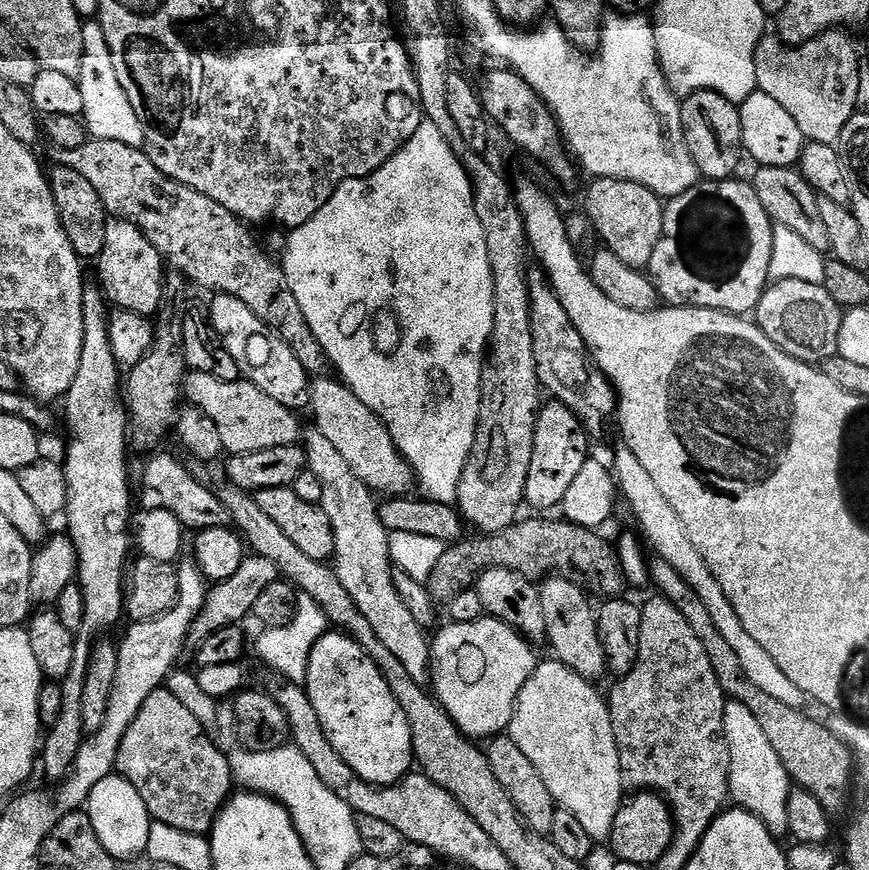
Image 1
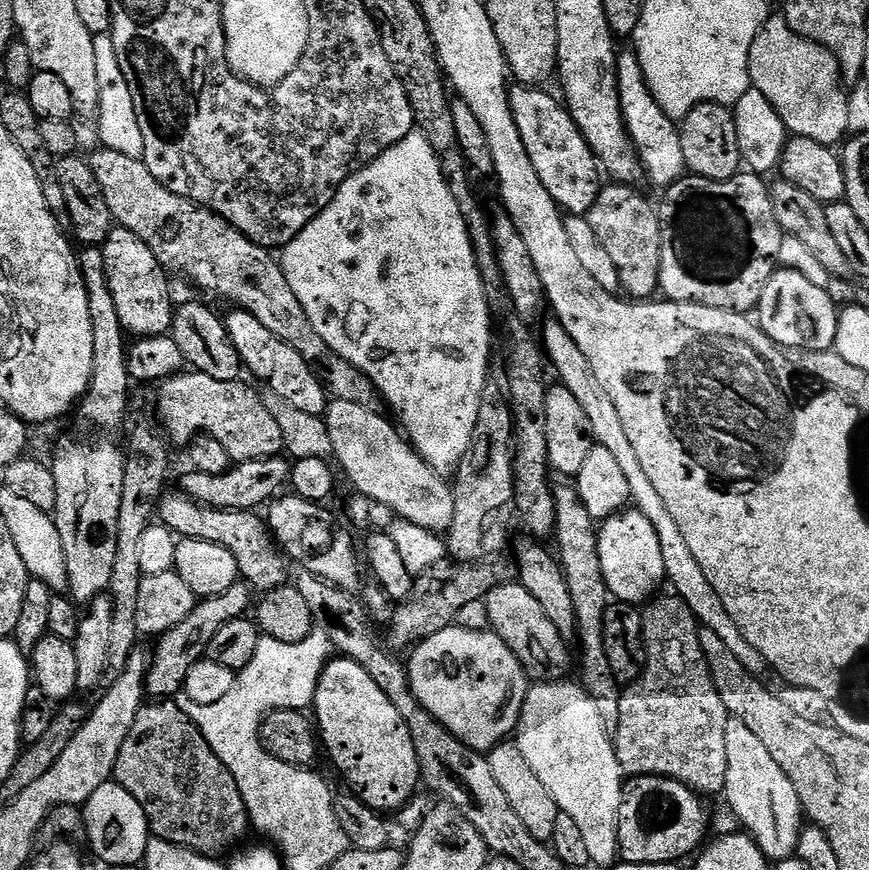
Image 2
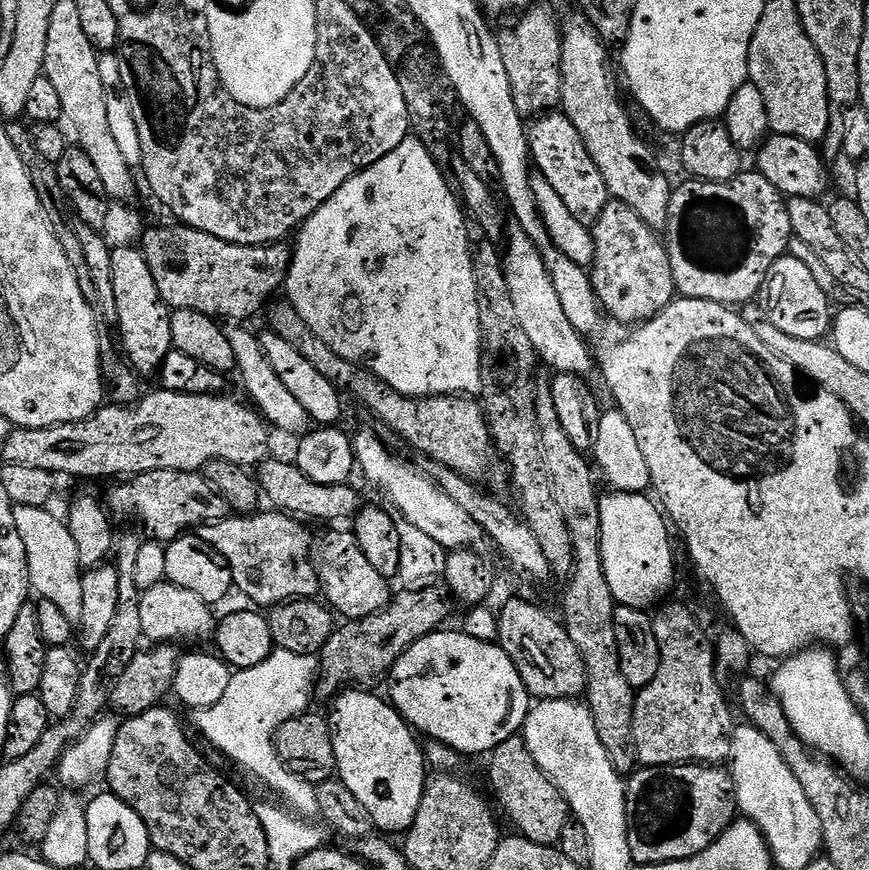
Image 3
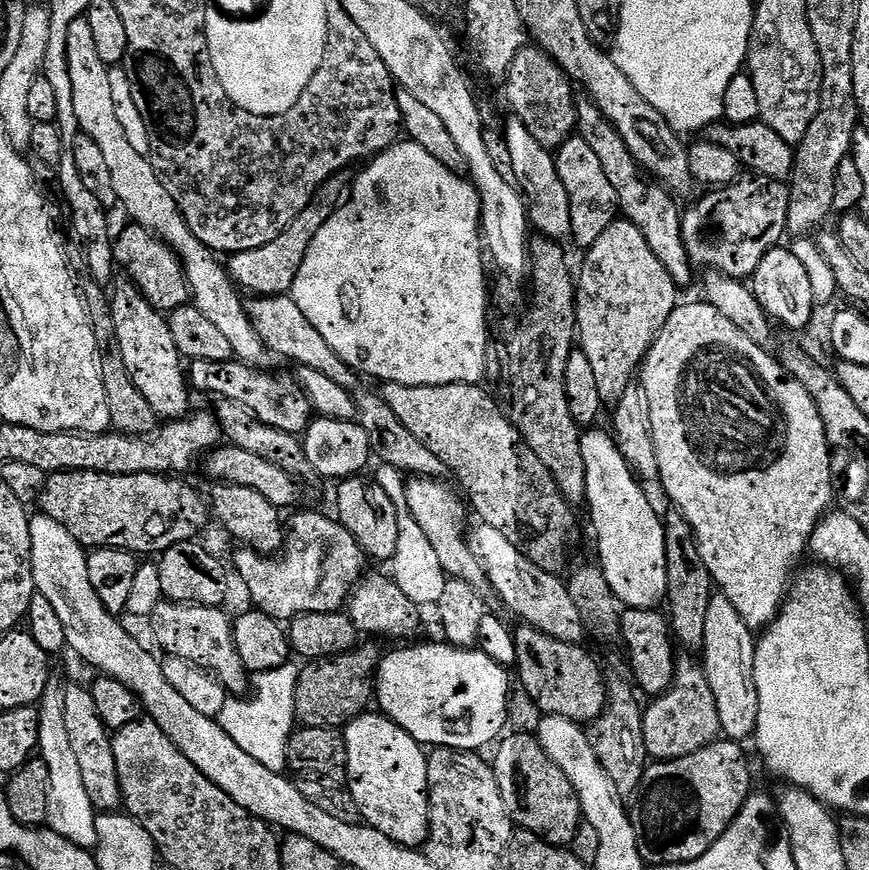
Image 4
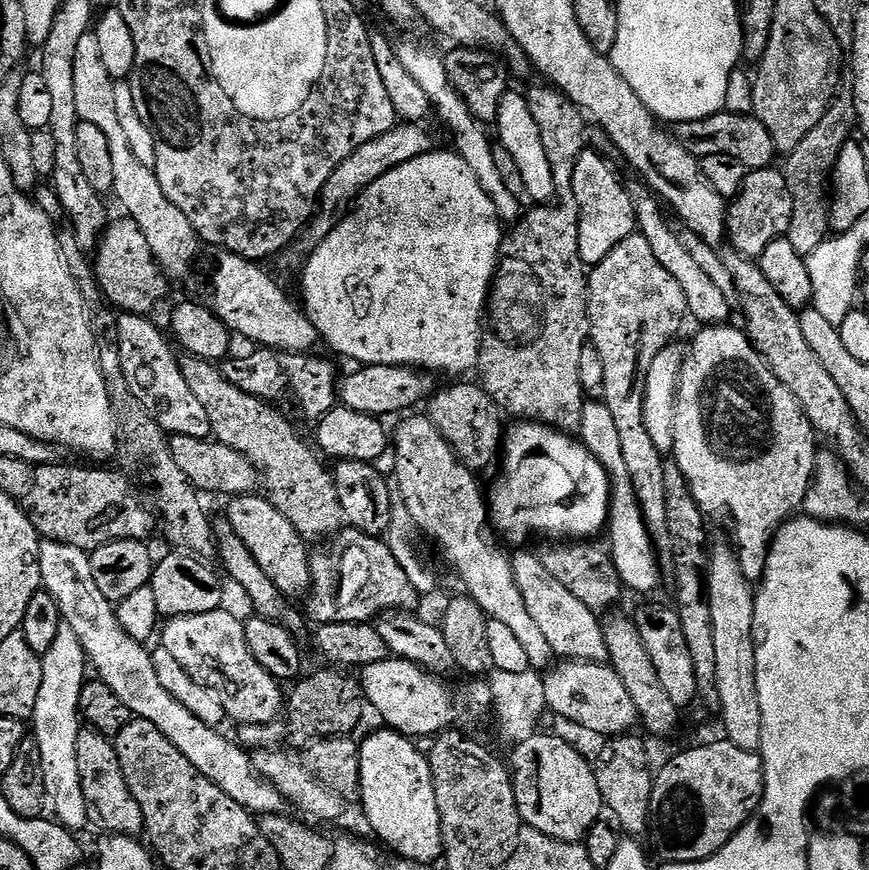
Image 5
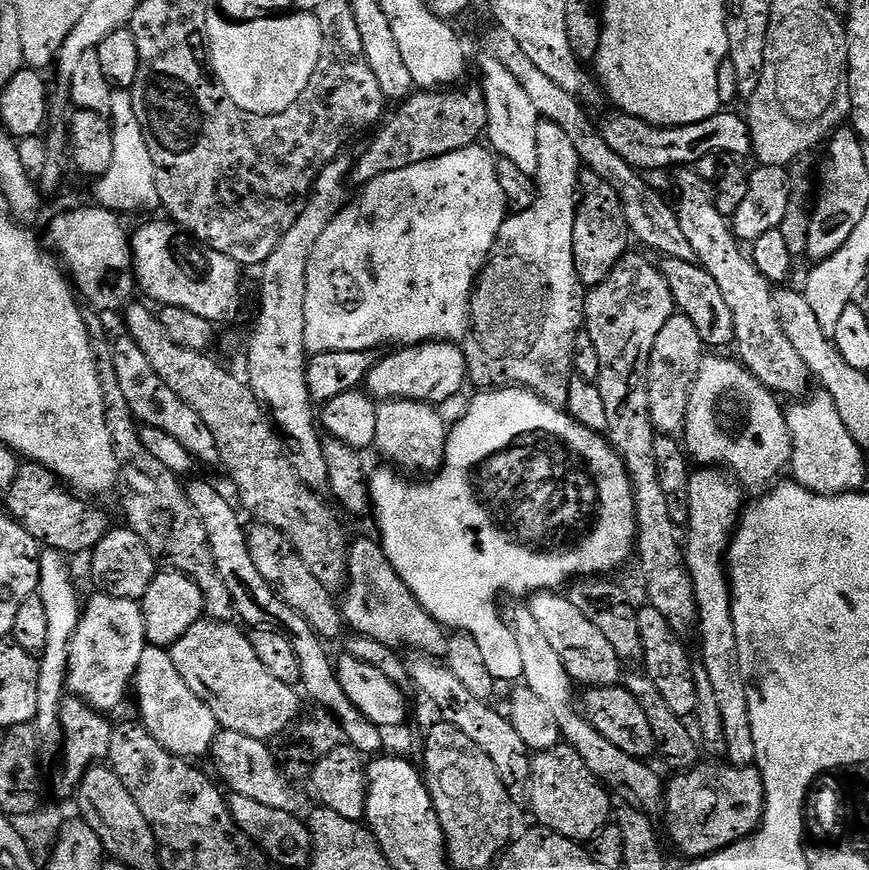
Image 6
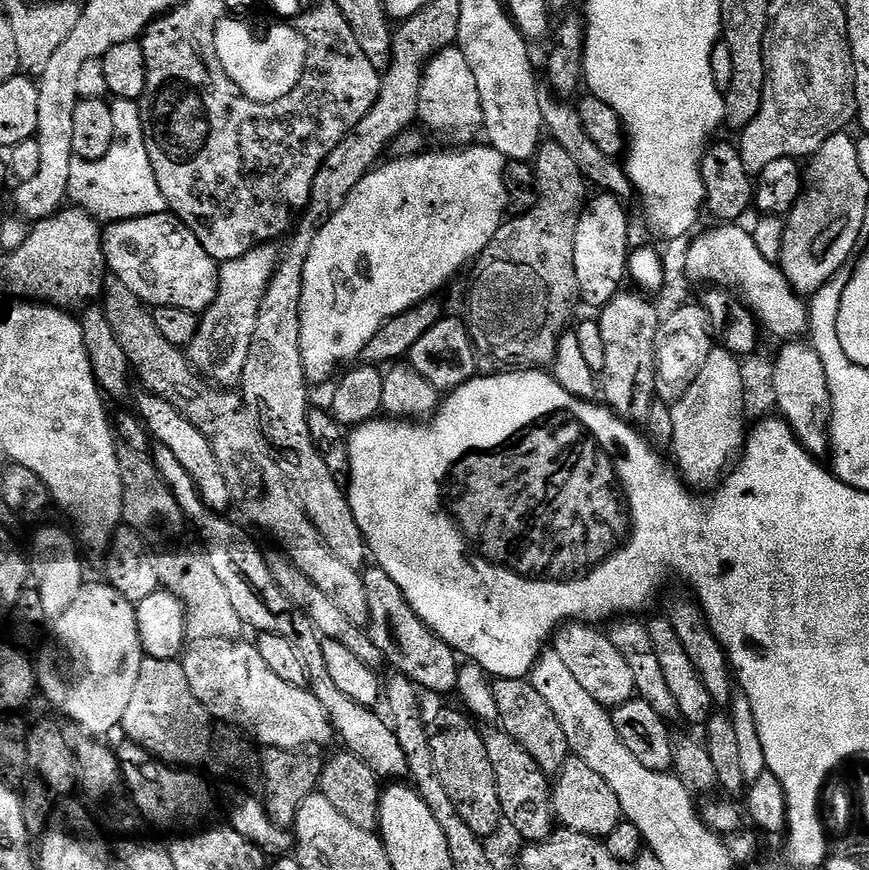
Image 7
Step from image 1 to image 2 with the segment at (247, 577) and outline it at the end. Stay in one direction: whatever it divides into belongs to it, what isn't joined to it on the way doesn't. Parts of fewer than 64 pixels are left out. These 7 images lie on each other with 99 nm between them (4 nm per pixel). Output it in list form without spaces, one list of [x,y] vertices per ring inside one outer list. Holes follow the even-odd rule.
[[[237,582],[229,592],[220,596],[210,596],[201,599],[196,608],[178,626],[164,633],[155,641],[156,653],[151,653],[148,674],[144,677],[144,691],[152,698],[176,698],[181,695],[186,674],[190,674],[190,666],[205,659],[208,655],[210,642],[214,642],[214,634],[226,626],[226,622],[239,620],[245,615],[248,608],[250,589],[247,584]]]

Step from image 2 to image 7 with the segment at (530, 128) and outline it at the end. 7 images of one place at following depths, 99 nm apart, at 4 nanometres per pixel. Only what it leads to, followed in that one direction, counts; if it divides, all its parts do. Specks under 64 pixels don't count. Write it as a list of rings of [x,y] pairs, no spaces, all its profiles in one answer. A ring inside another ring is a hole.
[[[596,195],[585,203],[578,230],[574,230],[574,274],[578,274],[581,301],[585,305],[588,303],[593,310],[606,307],[625,287],[630,255],[628,212],[623,208],[625,205],[617,196]]]

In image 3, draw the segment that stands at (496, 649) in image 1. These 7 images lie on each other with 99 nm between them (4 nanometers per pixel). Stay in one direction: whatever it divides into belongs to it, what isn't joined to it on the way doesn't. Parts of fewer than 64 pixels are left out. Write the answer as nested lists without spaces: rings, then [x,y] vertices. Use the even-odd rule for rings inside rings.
[[[483,604],[469,609],[466,614],[465,633],[448,632],[449,630],[434,632],[419,640],[410,650],[406,650],[406,654],[402,654],[402,658],[398,658],[398,662],[393,666],[386,689],[388,688],[387,695],[392,707],[417,733],[425,732],[428,740],[442,742],[468,757],[476,756],[479,752],[491,753],[493,748],[509,740],[513,734],[519,733],[528,721],[530,697],[514,662],[499,655],[491,656],[486,649],[480,648],[479,642],[495,643],[499,639],[497,613]],[[435,644],[444,651],[444,660],[436,660]]]

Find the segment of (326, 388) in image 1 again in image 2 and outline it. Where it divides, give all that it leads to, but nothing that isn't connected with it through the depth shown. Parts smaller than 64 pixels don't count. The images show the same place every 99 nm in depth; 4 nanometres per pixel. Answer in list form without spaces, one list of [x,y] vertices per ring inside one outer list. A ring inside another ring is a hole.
[[[333,399],[326,413],[332,452],[352,479],[352,488],[385,503],[401,520],[409,520],[437,534],[447,533],[454,514],[449,481],[440,477],[441,473],[412,447],[391,419],[388,421],[372,410],[366,404]]]

